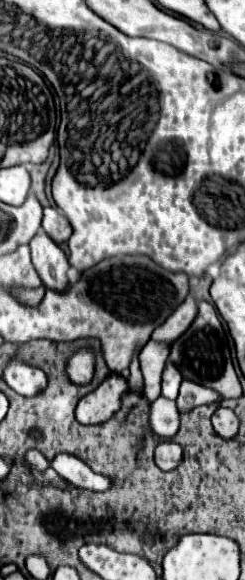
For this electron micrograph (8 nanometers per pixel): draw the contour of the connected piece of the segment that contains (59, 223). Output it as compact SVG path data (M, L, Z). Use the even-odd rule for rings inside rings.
M55 207L43 209L43 229L57 245L71 237L71 223Z

